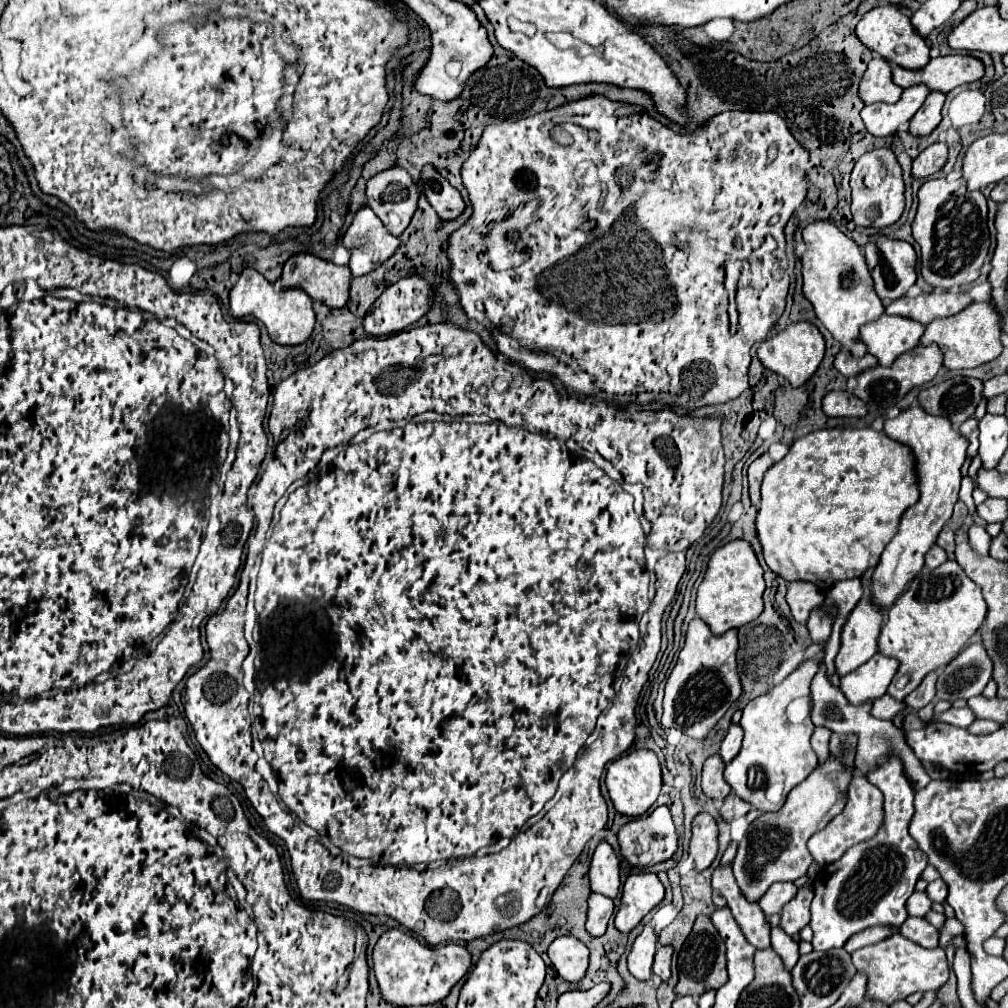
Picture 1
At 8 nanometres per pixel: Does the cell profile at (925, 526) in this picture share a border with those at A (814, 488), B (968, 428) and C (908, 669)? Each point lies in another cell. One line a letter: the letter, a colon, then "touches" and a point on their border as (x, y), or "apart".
A: touches (916, 484)
B: touches (966, 440)
C: touches (905, 590)

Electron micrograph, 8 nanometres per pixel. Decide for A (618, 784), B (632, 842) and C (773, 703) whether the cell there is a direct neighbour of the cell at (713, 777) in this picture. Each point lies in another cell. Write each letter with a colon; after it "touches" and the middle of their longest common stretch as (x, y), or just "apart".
A: apart
B: apart
C: touches (725, 778)

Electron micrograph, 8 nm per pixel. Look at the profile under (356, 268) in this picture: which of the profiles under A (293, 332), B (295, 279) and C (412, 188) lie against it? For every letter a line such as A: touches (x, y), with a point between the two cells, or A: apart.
A: apart
B: touches (350, 271)
C: touches (382, 222)

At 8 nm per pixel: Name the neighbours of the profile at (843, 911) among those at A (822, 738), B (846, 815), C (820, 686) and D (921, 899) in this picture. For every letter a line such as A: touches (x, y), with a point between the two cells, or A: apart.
A: apart
B: touches (867, 838)
C: touches (901, 763)
D: touches (906, 903)

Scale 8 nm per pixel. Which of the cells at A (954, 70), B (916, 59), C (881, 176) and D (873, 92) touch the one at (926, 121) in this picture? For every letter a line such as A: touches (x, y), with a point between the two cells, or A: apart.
A: touches (938, 92)
B: apart
C: apart
D: apart

